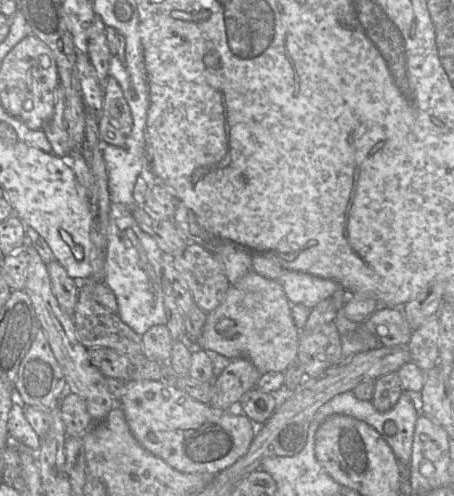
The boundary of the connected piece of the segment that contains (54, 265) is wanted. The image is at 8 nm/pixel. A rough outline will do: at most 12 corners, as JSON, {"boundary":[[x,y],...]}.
{"boundary":[[54,260],[46,264],[52,291],[73,317],[79,285]]}

